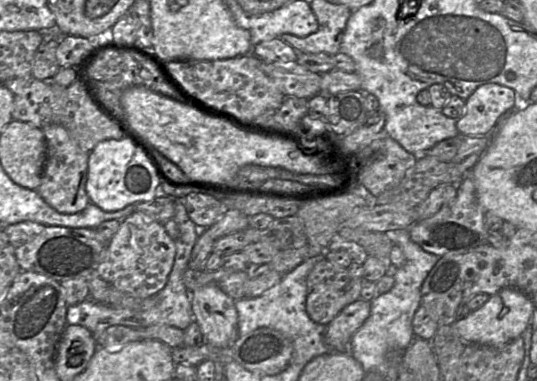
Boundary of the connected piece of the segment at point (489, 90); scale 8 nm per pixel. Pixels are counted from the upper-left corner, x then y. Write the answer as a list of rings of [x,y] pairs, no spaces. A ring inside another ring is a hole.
[[[488,83],[478,87],[465,102],[464,111],[457,119],[456,127],[459,135],[466,136],[489,136],[495,129],[502,117],[514,110],[517,101],[517,93],[509,87],[495,83]]]

